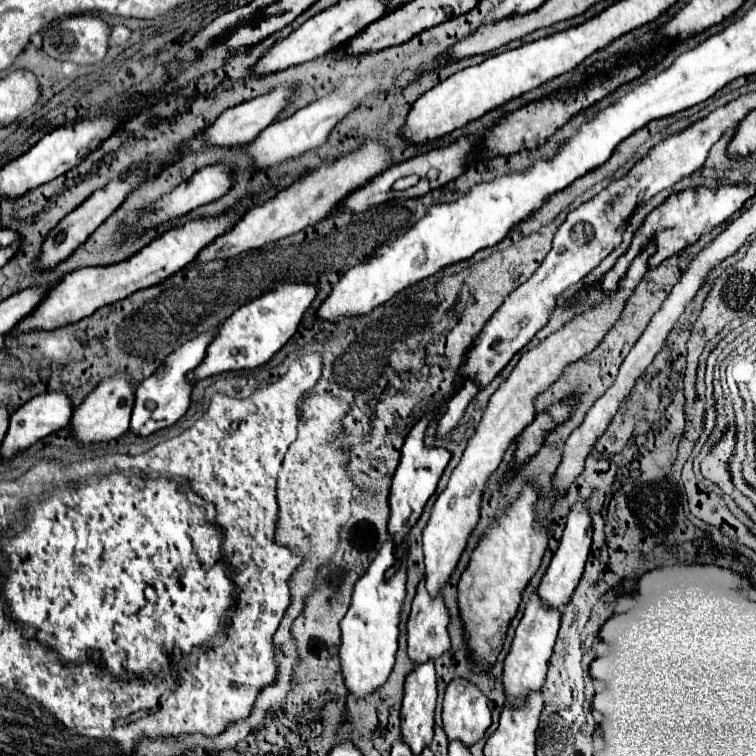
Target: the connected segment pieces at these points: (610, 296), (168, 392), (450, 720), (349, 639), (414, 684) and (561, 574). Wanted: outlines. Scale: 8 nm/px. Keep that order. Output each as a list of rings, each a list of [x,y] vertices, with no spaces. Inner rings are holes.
[[[650,240],[630,262],[628,272],[624,274],[622,282],[618,282],[618,288],[614,292],[606,292],[606,298],[598,304],[594,304],[590,310],[586,310],[580,316],[574,316],[570,322],[566,322],[560,330],[550,334],[544,342],[540,342],[536,348],[522,354],[520,362],[512,370],[512,374],[500,384],[500,388],[492,394],[488,408],[484,410],[484,418],[472,438],[468,440],[468,446],[464,450],[464,456],[460,460],[460,466],[454,468],[450,482],[446,490],[436,498],[432,516],[428,526],[424,528],[424,564],[426,564],[426,588],[430,594],[436,594],[444,588],[446,580],[454,572],[460,554],[466,548],[466,540],[470,532],[476,528],[480,518],[480,502],[482,492],[488,484],[490,474],[500,466],[502,456],[506,448],[512,444],[512,440],[534,420],[534,396],[544,392],[546,386],[550,386],[562,370],[580,360],[584,354],[592,352],[604,334],[614,326],[614,322],[620,318],[620,312],[624,308],[626,298],[632,294],[634,286],[642,280],[642,276],[648,270],[648,260],[654,254],[654,240]]]
[[[216,328],[206,330],[206,334],[198,334],[198,338],[192,338],[190,342],[184,342],[182,346],[178,346],[178,350],[174,350],[174,354],[170,354],[170,358],[166,358],[166,362],[162,362],[162,366],[154,372],[154,376],[146,378],[138,386],[136,404],[134,404],[132,422],[130,422],[132,432],[136,432],[140,436],[148,436],[148,434],[152,434],[160,428],[172,426],[174,422],[180,420],[180,416],[190,406],[190,394],[194,388],[194,382],[188,380],[188,374],[200,366],[206,350],[214,338],[216,338]]]
[[[454,678],[444,694],[442,722],[448,740],[462,740],[466,746],[472,746],[492,722],[488,698],[470,680]]]
[[[388,538],[380,550],[378,558],[370,564],[366,574],[358,578],[352,594],[352,604],[346,612],[346,616],[340,622],[342,628],[342,644],[340,644],[340,662],[342,662],[342,674],[346,680],[346,688],[352,694],[372,694],[378,690],[390,676],[394,666],[394,654],[398,650],[398,626],[400,626],[400,612],[406,598],[406,580],[408,580],[408,540],[402,544],[394,544],[392,538]],[[390,568],[396,568],[396,572],[386,578],[386,572]]]
[[[434,660],[418,664],[406,678],[402,702],[402,740],[414,754],[432,742],[436,708],[436,668]]]
[[[578,500],[578,502],[574,502],[574,506],[568,514],[560,546],[558,546],[542,582],[540,582],[540,586],[538,586],[538,594],[540,594],[542,600],[546,600],[548,606],[558,608],[558,606],[564,606],[570,600],[570,596],[572,596],[572,592],[574,592],[574,588],[576,588],[576,584],[582,576],[586,558],[588,558],[588,552],[590,552],[590,542],[592,542],[592,526],[590,526],[588,506],[586,506],[584,500]]]

